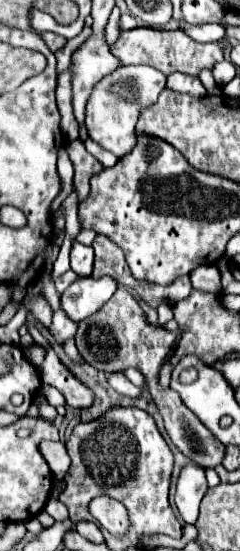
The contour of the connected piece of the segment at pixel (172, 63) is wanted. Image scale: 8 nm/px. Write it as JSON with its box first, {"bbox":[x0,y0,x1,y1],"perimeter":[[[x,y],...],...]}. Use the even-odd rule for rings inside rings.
{"bbox":[110,27,224,77],"perimeter":[[[136,27],[132,31],[120,33],[116,43],[110,47],[112,55],[120,59],[120,65],[150,65],[164,75],[170,75],[174,71],[186,73],[192,77],[198,77],[202,69],[212,69],[218,61],[224,59],[222,43],[198,43],[192,41],[188,35],[182,31],[162,31],[162,29],[152,29],[152,27]]]}

